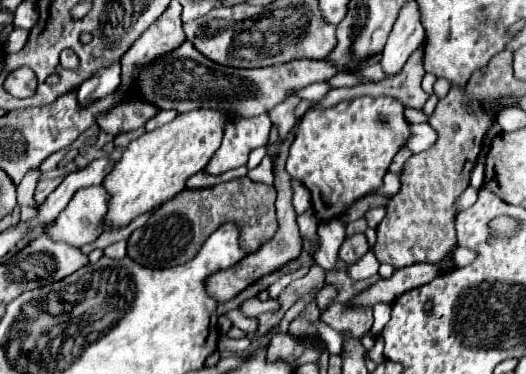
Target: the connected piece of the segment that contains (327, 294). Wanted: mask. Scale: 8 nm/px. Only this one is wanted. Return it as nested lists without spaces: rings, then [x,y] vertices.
[[[324,285],[316,295],[316,301],[319,307],[319,312],[322,314],[332,303],[337,295],[337,290],[334,286]]]

